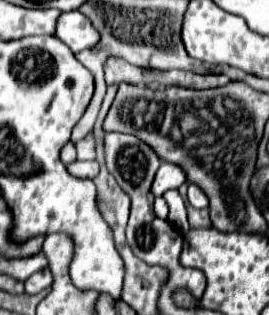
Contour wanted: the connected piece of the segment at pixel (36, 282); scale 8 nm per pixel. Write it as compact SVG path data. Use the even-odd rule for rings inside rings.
M44 270L40 274L34 274L32 278L28 278L24 282L24 286L26 286L26 294L38 294L40 290L50 288L52 286L52 274L50 274L50 270Z

